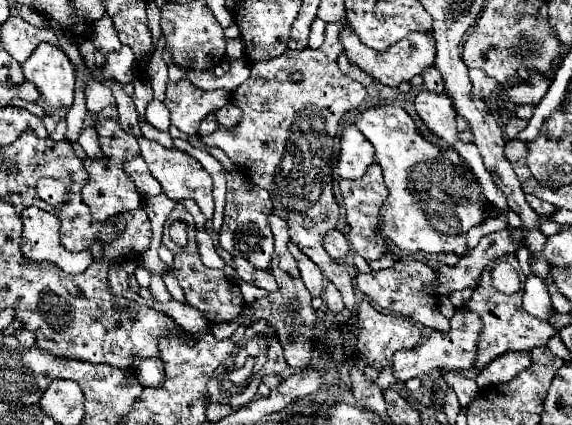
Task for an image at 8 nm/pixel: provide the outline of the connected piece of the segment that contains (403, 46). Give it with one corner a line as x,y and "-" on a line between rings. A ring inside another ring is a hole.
344,28
342,34
342,44
344,44
344,52
348,54
348,58
360,66
366,74
374,76
376,80
380,80
382,84
386,86
398,86
398,82
404,82
404,80
410,80
412,74
420,74
426,66
432,66
434,60
436,60
436,46
434,46
434,38
432,36
426,36
422,32
414,32
414,34
408,34
406,38
398,40
394,46
390,46
388,50
384,52
378,52
378,50
372,50
368,48
366,44
362,44
358,40
358,34
352,30
352,28

